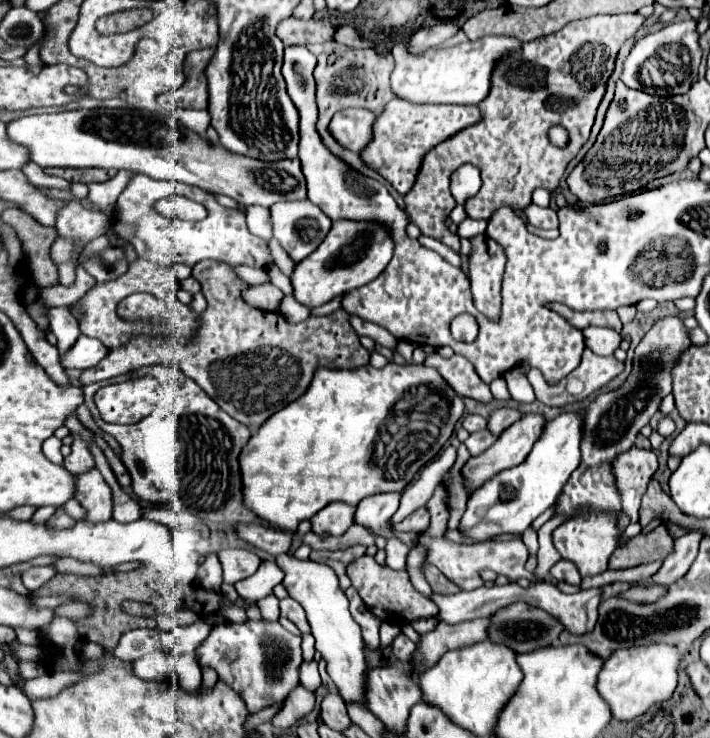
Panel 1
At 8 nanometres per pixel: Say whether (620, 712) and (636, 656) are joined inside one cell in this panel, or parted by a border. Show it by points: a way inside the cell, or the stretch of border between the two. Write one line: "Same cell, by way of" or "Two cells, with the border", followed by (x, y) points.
Same cell, by way of (627, 704)

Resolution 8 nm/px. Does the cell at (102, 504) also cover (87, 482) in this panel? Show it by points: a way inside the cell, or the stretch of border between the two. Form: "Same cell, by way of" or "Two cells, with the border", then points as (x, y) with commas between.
Same cell, by way of (96, 493)

